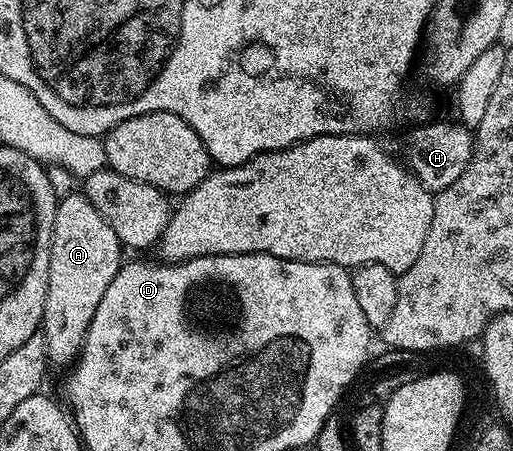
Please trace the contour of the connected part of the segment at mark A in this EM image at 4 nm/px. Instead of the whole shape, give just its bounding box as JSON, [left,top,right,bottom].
[40,191,123,366]

